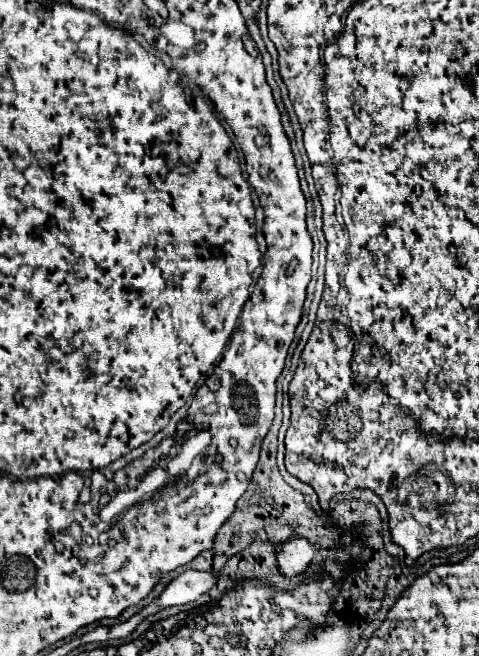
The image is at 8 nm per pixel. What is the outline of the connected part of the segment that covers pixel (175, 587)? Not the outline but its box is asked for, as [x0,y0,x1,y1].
[138,570,218,624]

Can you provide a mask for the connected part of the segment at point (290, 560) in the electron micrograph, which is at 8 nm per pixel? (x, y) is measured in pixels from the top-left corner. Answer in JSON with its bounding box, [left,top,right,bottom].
[276,536,320,578]

